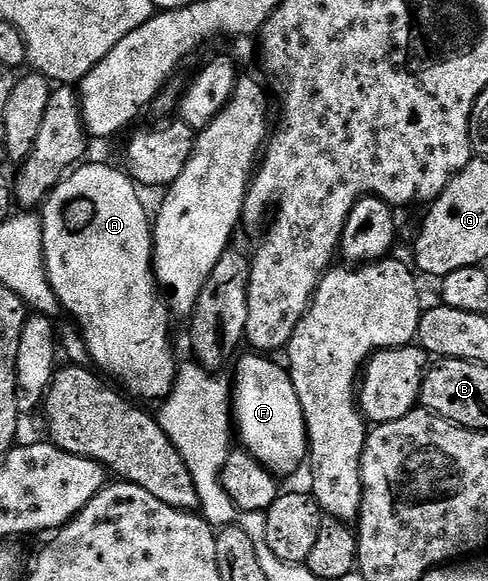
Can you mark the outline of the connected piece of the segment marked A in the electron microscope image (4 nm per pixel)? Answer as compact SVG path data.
M84 163L79 167L73 168L65 176L64 180L48 194L48 200L42 206L45 268L48 271L53 291L57 293L60 299L63 312L68 317L69 315L72 316L84 328L84 345L88 348L89 355L92 356L93 363L91 362L91 364L97 370L105 369L109 373L109 375L107 374L109 378L120 377L121 383L129 389L127 392L133 398L141 397L144 401L160 403L163 402L165 397L169 397L172 394L172 388L176 383L178 372L178 360L176 361L176 353L172 350L172 321L174 322L174 317L170 312L167 300L162 296L160 286L156 283L156 274L152 268L152 230L154 228L154 221L150 213L144 210L143 203L140 202L141 190L136 182L128 176L127 172L120 170L119 173L118 170L111 169L108 165L88 164Z

